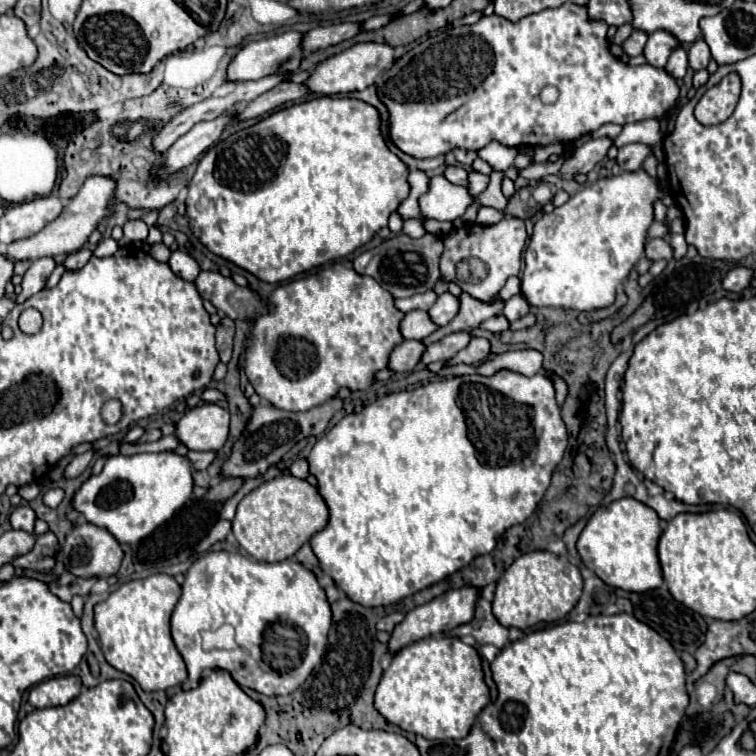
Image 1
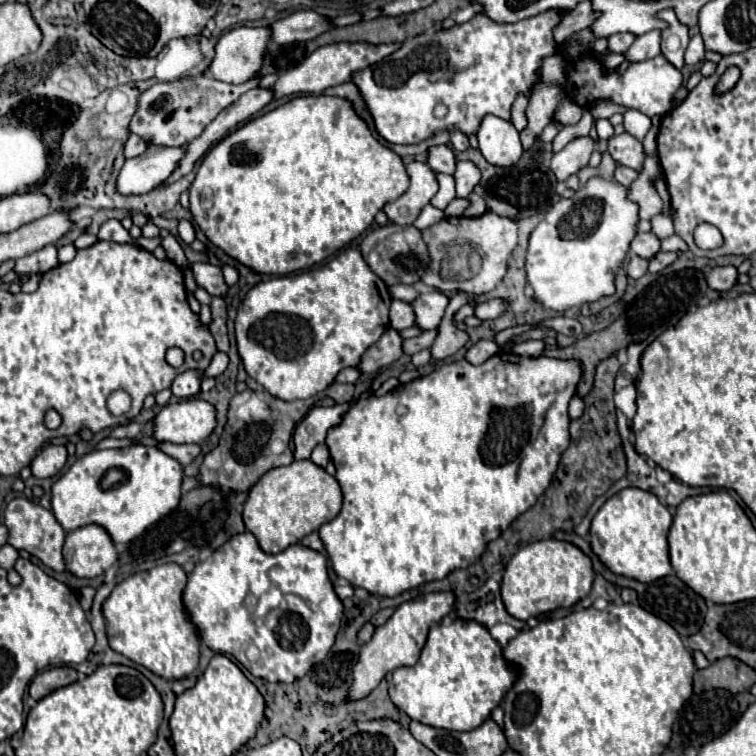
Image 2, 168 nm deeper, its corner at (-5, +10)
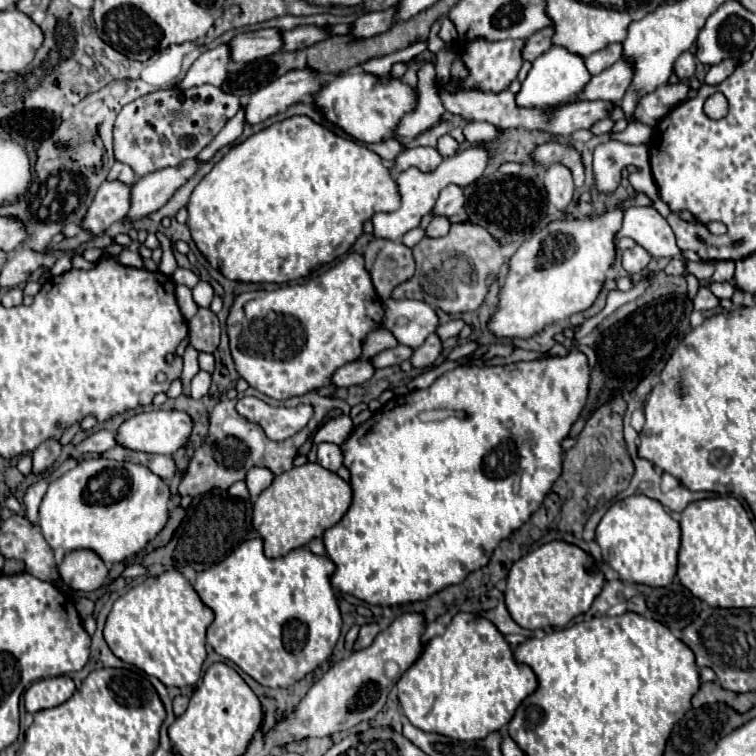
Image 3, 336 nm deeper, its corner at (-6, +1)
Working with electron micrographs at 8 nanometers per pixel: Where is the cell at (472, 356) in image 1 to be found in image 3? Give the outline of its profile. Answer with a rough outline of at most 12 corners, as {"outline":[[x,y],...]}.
{"outline":[[437,334],[413,350],[411,364],[417,370],[435,364],[441,354]]}

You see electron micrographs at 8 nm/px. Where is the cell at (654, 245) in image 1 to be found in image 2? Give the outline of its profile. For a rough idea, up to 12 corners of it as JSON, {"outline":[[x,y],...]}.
{"outline":[[638,233],[630,249],[644,259],[660,251],[654,233]]}

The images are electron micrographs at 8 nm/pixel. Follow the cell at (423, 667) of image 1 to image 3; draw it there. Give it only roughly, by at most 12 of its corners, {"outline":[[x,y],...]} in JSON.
{"outline":[[459,612],[401,676],[409,722],[455,740],[537,688],[505,636]]}

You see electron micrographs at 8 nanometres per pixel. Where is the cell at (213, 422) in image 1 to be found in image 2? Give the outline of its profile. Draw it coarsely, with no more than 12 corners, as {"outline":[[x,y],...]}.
{"outline":[[202,399],[162,407],[158,441],[202,443],[216,427],[216,407]]}

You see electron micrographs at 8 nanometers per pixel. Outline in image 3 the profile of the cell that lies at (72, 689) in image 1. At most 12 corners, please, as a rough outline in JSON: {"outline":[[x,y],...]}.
{"outline":[[69,676],[37,680],[25,690],[35,714],[63,704],[75,684]]}

